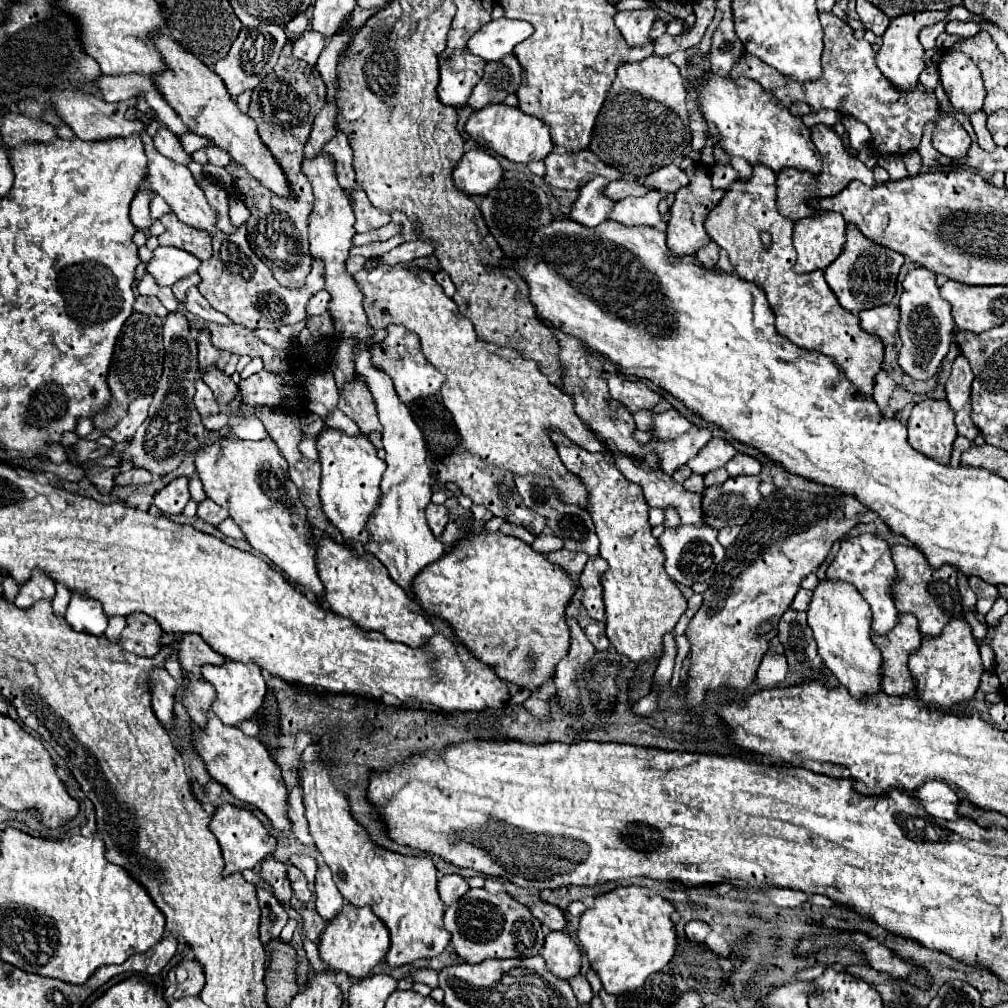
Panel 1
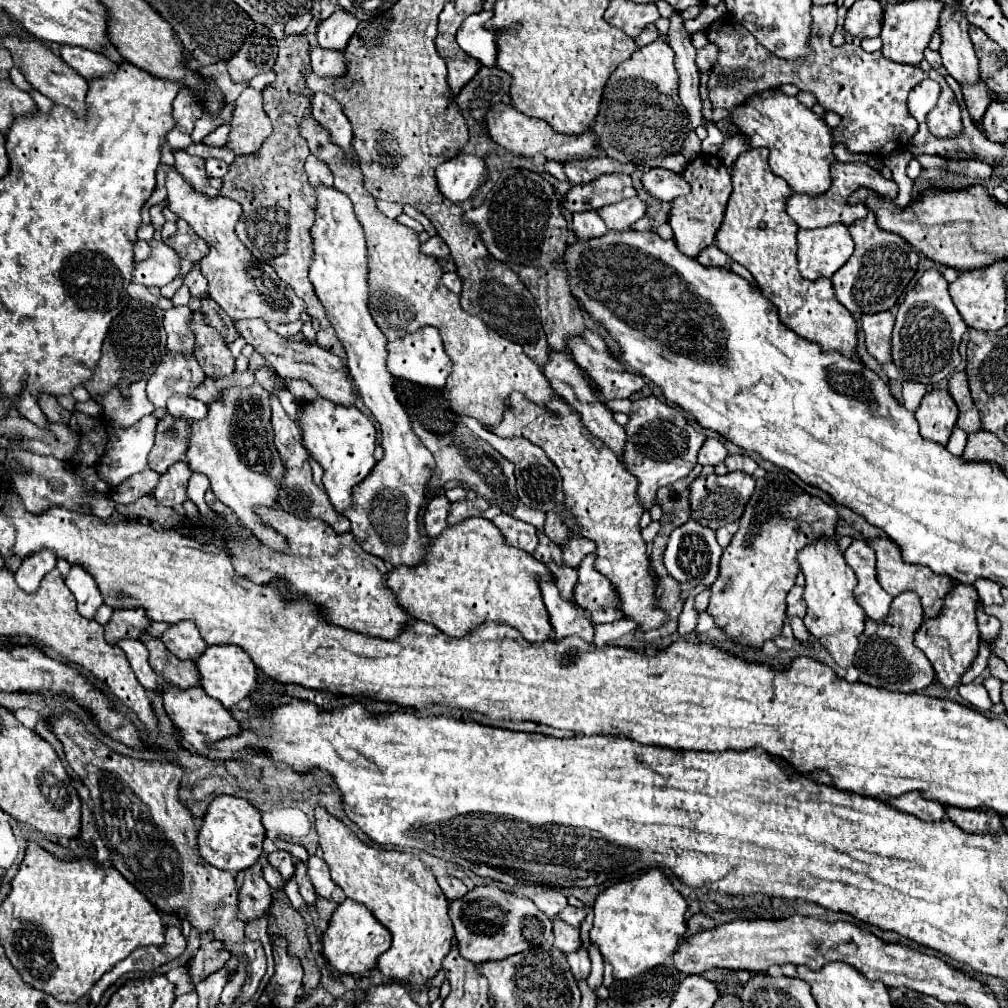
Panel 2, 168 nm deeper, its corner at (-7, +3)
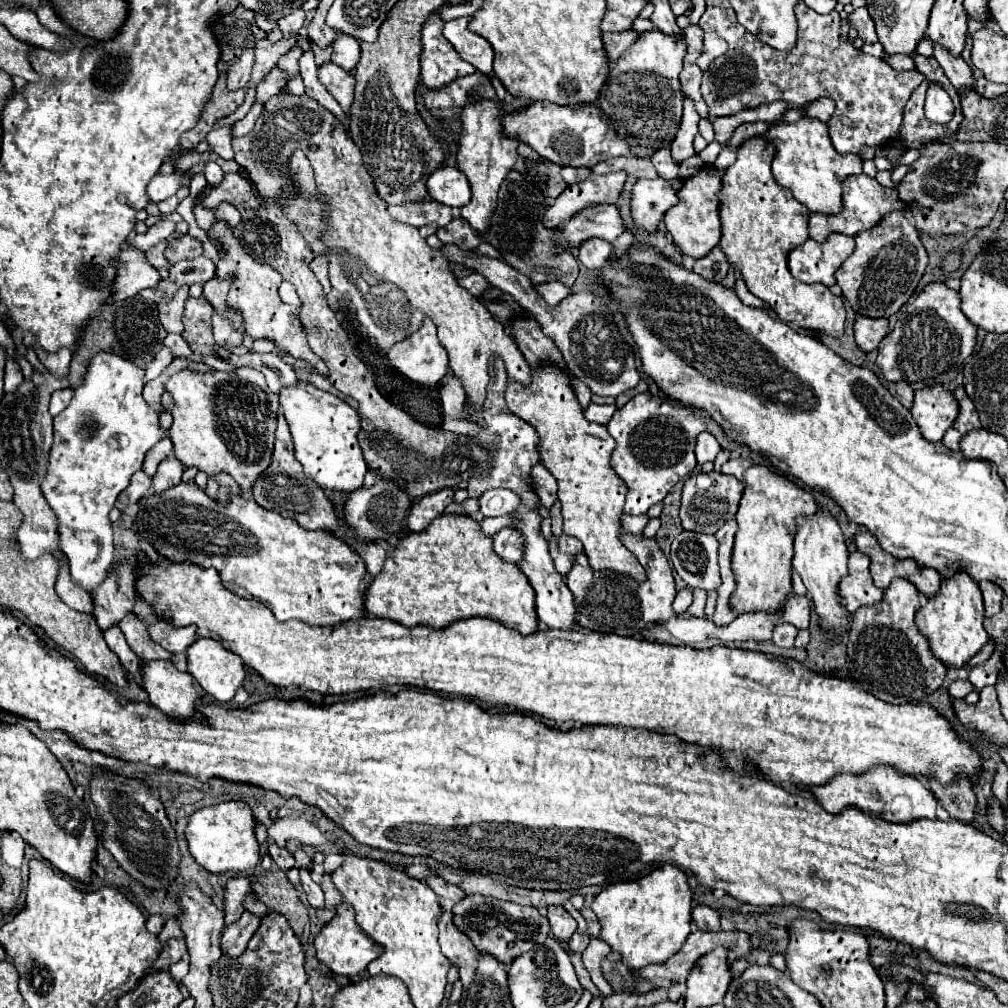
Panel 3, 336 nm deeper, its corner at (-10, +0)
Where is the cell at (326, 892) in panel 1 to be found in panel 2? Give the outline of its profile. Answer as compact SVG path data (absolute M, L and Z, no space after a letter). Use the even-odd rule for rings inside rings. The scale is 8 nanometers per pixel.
M312 855L308 859L308 875L310 875L310 881L312 881L316 893L324 899L332 899L332 891L336 889L336 883L330 879L328 865L320 857Z

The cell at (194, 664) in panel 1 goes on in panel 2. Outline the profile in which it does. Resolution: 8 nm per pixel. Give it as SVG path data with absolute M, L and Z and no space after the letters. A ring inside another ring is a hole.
M178 623L178 625L170 625L164 633L162 633L162 643L166 645L166 649L170 653L174 653L178 659L192 659L196 661L196 657L200 657L200 653L206 649L204 639L198 633L198 627L194 623Z

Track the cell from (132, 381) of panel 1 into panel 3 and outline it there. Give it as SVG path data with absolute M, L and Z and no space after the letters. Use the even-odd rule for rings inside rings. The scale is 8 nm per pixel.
M133 296L121 302L113 302L107 304L103 308L103 312L99 312L93 320L91 326L87 326L87 332L79 344L79 348L73 354L71 360L71 372L69 372L69 384L71 388L77 388L79 384L83 384L83 374L87 374L89 362L93 356L97 356L99 352L111 352L111 354L119 354L131 362L135 362L139 368L147 368L153 360L153 354L159 352L163 348L163 340L165 340L167 332L161 326L159 320L159 312L157 312L157 304L151 300L145 300L143 296Z

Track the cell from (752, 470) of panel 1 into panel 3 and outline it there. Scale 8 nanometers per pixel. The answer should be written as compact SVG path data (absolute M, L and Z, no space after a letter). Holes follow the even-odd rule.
M731 458L729 462L725 462L725 464L721 466L721 472L723 472L723 474L731 474L731 476L735 476L735 478L743 480L743 474L745 474L745 470L747 470L749 466L751 466L751 462L749 462L749 460Z

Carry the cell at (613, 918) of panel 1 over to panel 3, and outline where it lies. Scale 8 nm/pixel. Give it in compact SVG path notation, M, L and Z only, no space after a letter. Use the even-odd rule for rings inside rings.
M665 864L633 882L607 886L593 900L591 910L601 924L599 938L605 940L613 952L619 952L621 962L633 970L675 956L685 944L687 934L691 934L691 890L685 874L673 864Z

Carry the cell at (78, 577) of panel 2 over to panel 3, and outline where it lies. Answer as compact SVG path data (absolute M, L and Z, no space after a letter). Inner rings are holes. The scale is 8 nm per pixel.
M101 352L91 360L85 382L75 388L71 404L59 416L53 418L55 442L49 458L47 476L41 482L41 490L59 518L61 550L69 558L71 578L89 594L93 594L105 582L109 566L115 560L113 524L109 520L109 510L113 508L119 492L129 486L131 476L143 468L147 450L153 448L163 436L167 436L167 430L159 424L159 414L141 396L143 376L143 368L137 368L135 364L115 354Z

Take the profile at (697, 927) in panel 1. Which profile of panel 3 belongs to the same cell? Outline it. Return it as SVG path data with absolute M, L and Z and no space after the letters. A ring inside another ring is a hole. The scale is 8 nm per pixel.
M697 906L693 910L693 924L697 930L707 930L707 932L719 932L719 914L717 910L709 906Z

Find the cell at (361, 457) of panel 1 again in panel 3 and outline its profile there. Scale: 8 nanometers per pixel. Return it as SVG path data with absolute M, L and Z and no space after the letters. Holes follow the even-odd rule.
M299 382L293 388L281 390L279 402L291 428L295 456L303 464L305 474L327 492L351 492L361 488L367 474L367 462L357 440L361 430L357 410L353 410L335 394L319 390L307 382Z

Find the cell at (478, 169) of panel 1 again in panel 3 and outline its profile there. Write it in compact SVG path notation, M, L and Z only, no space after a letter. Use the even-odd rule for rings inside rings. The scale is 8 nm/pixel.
M441 166L427 180L427 192L445 206L465 206L471 198L469 182L457 166Z

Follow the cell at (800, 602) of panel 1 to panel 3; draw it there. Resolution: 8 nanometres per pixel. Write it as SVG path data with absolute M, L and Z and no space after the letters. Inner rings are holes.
M793 596L789 602L783 606L783 616L781 622L793 624L795 628L807 628L809 626L809 614L811 614L811 604L807 596Z

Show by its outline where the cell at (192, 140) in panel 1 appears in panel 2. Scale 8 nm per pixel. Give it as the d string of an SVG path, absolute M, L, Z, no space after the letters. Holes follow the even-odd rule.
M220 125L218 129L214 129L214 131L204 139L204 143L210 145L210 147L222 147L222 145L226 145L228 135L230 135L230 125Z

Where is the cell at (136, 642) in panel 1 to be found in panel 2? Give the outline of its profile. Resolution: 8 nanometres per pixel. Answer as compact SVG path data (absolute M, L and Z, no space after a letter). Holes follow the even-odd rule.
M114 609L112 619L104 625L104 637L108 643L116 643L120 639L138 639L148 625L150 619L142 609Z

